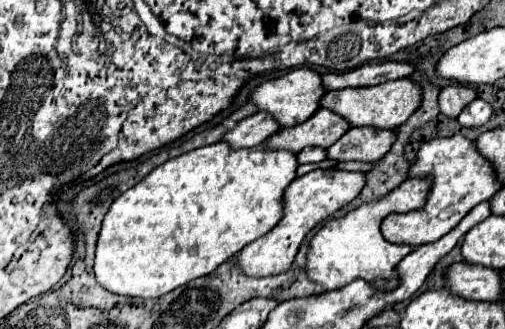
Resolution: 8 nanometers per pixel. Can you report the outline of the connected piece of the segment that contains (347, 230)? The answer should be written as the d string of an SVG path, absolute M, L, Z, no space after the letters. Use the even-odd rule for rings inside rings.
M406 179L400 187L392 189L388 195L374 203L366 203L356 211L350 211L346 217L326 221L324 227L310 241L308 251L308 277L318 283L318 293L338 289L354 281L356 277L368 279L376 287L390 289L396 285L394 267L412 251L408 245L392 245L380 233L380 223L388 213L406 213L424 205L430 189L428 179Z

